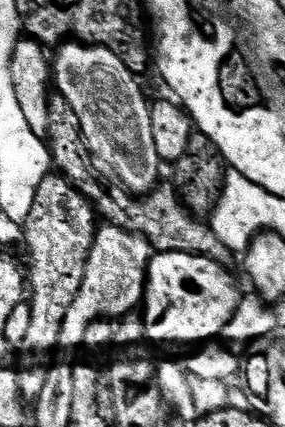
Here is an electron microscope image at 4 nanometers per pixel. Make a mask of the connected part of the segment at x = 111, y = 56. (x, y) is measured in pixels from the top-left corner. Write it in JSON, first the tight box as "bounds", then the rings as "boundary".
{"bounds":[52,40,164,196],"boundary":[[[70,40],[65,44],[59,45],[57,50],[58,55],[53,55],[52,58],[53,85],[56,87],[57,93],[61,96],[61,98],[68,104],[72,104],[72,108],[76,112],[76,116],[80,116],[80,128],[82,129],[82,135],[88,144],[88,148],[94,153],[95,159],[97,159],[97,161],[101,163],[101,165],[105,167],[105,169],[109,171],[109,173],[113,175],[117,181],[121,182],[127,190],[133,192],[135,195],[141,196],[150,193],[151,190],[155,189],[155,187],[159,185],[160,179],[158,179],[158,173],[164,169],[164,163],[161,156],[156,152],[155,141],[152,140],[152,112],[150,111],[152,102],[151,99],[146,99],[146,94],[142,91],[141,84],[138,83],[141,82],[139,75],[130,71],[124,64],[124,60],[120,60],[120,56],[116,56],[116,52],[112,52],[103,46],[88,46],[77,40]]]}

